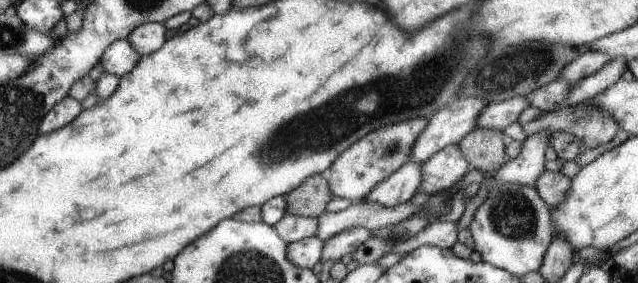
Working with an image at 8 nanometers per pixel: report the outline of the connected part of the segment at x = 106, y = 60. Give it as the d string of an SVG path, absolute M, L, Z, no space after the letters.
M117 40L105 49L99 62L105 72L122 78L135 67L140 57L128 40Z

